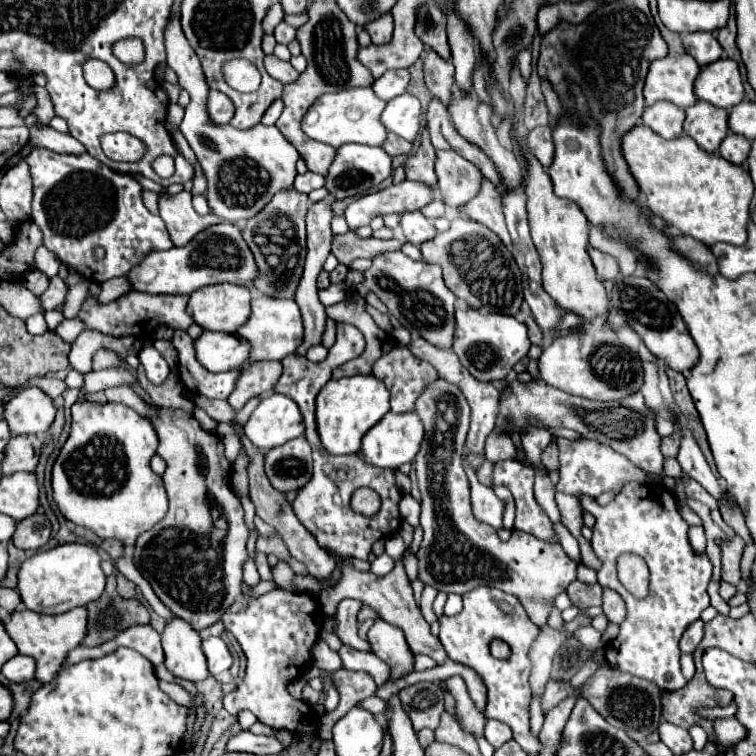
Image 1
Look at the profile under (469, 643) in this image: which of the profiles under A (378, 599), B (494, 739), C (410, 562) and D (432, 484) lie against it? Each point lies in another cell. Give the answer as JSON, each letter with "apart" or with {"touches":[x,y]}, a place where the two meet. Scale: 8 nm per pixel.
{"A":{"touches":[443,647]},"B":{"touches":[503,722]},"C":"apart","D":{"touches":[511,594]}}

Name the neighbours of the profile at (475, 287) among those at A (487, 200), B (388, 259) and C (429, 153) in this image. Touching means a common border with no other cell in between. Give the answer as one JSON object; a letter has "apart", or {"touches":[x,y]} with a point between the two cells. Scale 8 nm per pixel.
{"A":{"touches":[487,228]},"B":{"touches":[442,276]},"C":"apart"}

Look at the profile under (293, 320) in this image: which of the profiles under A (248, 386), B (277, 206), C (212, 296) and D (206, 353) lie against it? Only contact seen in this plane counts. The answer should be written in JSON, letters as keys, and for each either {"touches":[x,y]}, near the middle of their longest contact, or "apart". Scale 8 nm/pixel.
{"A":{"touches":[266,359]},"B":{"touches":[274,297]},"C":{"touches":[249,315]},"D":{"touches":[246,341]}}

